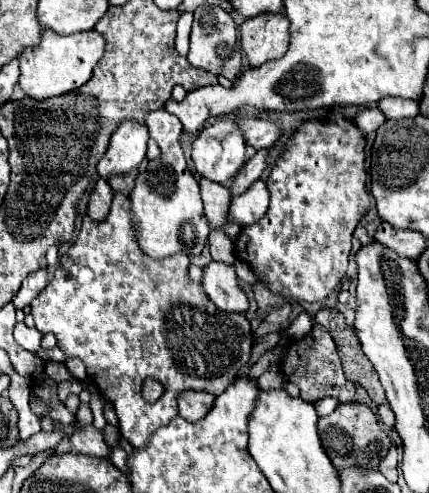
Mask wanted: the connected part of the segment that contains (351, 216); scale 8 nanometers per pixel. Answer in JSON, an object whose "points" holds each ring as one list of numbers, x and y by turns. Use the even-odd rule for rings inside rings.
{"points":[[332,115,326,121,306,121,288,141,282,157,272,167,266,181,270,191,268,213,260,221,240,231,234,241,234,253,236,259,246,263,258,275,258,281,274,295,300,303,320,303,342,283,352,249,350,241,354,227,368,211,372,201,370,193,366,191,364,145,366,135,342,115]]}

